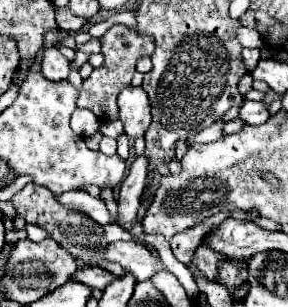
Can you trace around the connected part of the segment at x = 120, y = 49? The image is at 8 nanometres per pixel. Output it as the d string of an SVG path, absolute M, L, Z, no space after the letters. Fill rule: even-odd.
M113 25L101 37L101 45L103 45L101 53L105 55L104 64L95 68L90 77L83 81L81 93L79 93L79 99L77 99L77 107L85 107L85 109L93 111L101 121L107 121L107 119L117 119L119 117L119 109L117 109L115 99L117 99L119 91L131 83L137 59L141 55L151 55L153 53L153 39L147 37L147 35L135 33L125 25ZM111 37L117 37L117 43L113 41L113 45L111 45L111 41L107 41Z

